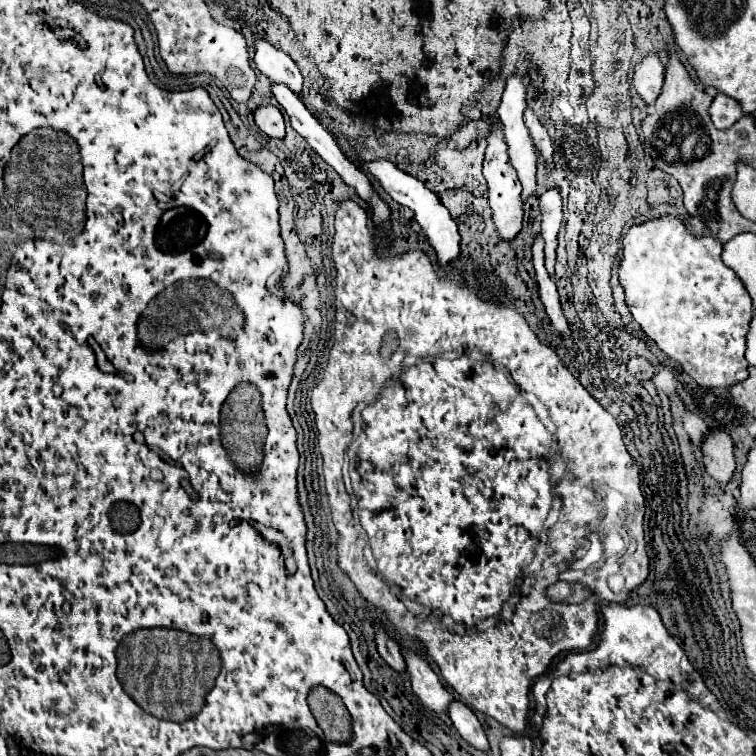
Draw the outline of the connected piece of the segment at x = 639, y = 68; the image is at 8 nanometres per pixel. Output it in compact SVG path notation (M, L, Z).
M646 55L634 69L634 87L638 95L646 103L652 103L660 95L662 83L664 83L664 65L660 57Z

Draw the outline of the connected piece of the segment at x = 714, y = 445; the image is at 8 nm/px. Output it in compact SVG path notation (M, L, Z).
M712 429L702 443L702 461L706 471L720 483L728 483L734 473L732 437L720 429Z

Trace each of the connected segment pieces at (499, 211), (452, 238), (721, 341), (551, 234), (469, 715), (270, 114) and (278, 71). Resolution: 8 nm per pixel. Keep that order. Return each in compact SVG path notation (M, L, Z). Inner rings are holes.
M496 125L494 131L488 137L488 149L486 149L486 159L484 159L484 179L488 183L488 205L492 209L492 221L496 225L496 233L502 241L512 241L520 229L522 229L522 203L520 203L520 181L516 175L516 169L508 161L506 153L506 143L502 135L502 127Z
M378 159L378 161L372 161L372 163L366 163L366 169L382 183L384 191L396 203L406 205L406 207L410 207L416 213L416 221L420 223L422 233L424 233L426 241L430 243L430 247L436 251L436 261L438 261L440 267L446 267L446 265L450 265L452 261L456 261L460 257L460 235L458 235L456 223L450 217L448 209L440 203L438 195L434 195L430 189L426 189L422 181L418 181L416 177L400 171L394 163L390 163L386 159Z
M662 215L628 229L622 237L622 259L618 267L620 285L626 291L626 305L642 331L658 345L660 351L678 361L682 369L704 387L730 387L748 379L748 361L744 351L752 319L752 301L740 277L724 265L720 257L722 251L724 245L716 237L694 237L678 217Z
M550 189L540 197L540 211L542 211L542 225L540 237L544 239L544 257L546 269L550 277L554 277L554 259L556 259L556 235L562 223L562 199L558 189Z
M452 699L450 707L448 707L448 715L456 727L456 731L476 749L488 751L488 739L482 731L482 725L478 721L478 717L474 715L474 711L470 707L466 707L466 703Z
M260 105L254 109L254 121L268 137L282 139L284 137L284 117L274 105Z
M254 33L254 63L256 67L272 81L272 83L284 83L294 93L300 95L302 89L302 73L298 65L280 49L270 45L262 35Z

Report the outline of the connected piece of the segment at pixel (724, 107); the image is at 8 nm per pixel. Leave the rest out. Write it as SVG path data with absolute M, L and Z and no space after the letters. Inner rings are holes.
M718 93L712 101L710 117L712 117L712 123L718 129L728 129L742 117L742 109L732 97L728 97L724 93Z

